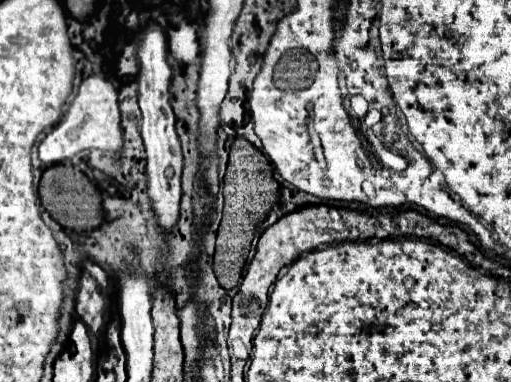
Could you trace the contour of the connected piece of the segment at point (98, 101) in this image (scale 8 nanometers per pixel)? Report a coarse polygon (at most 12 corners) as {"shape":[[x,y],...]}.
{"shape":[[83,80],[67,114],[41,140],[41,162],[83,148],[119,158],[115,86]]}

